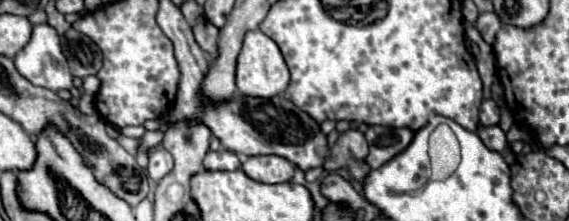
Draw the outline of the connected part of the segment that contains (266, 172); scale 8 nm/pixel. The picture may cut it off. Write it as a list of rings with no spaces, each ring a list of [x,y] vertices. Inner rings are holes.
[[[250,156],[242,170],[258,182],[266,184],[278,184],[278,182],[290,182],[294,176],[294,164],[280,156]]]

